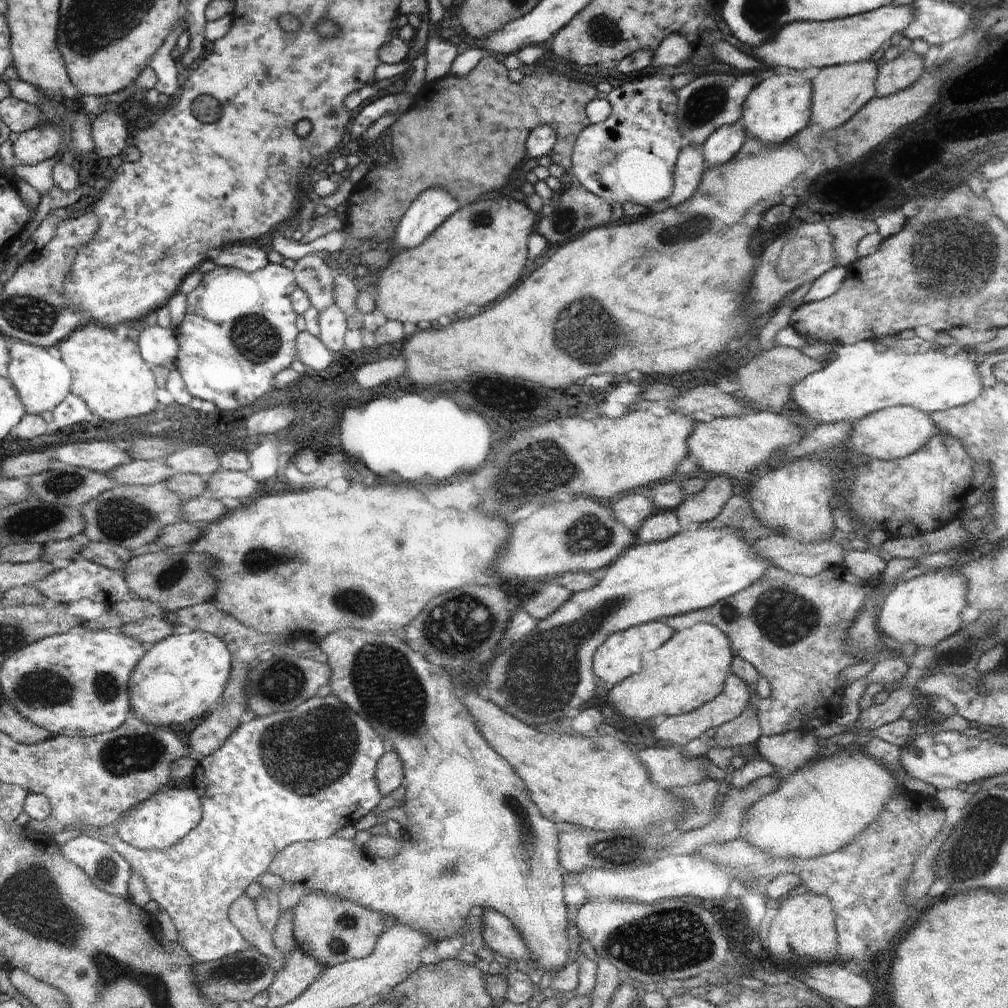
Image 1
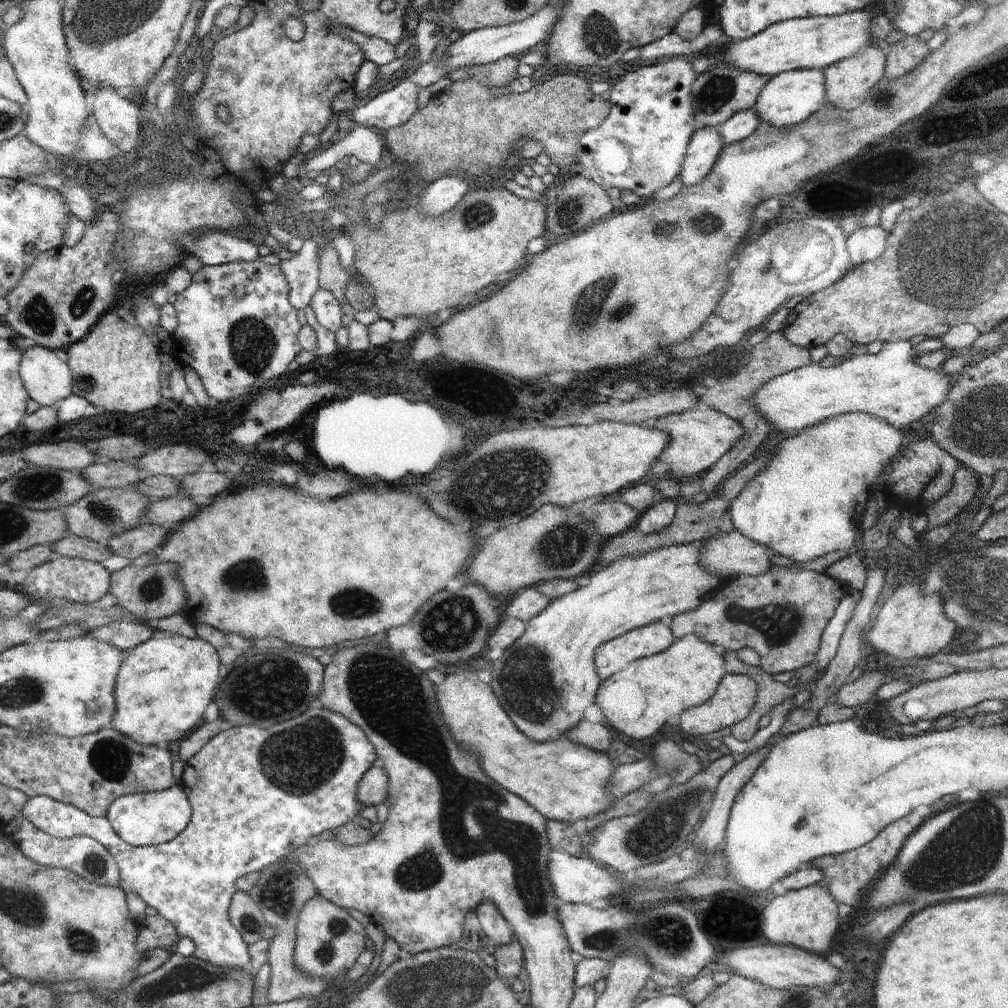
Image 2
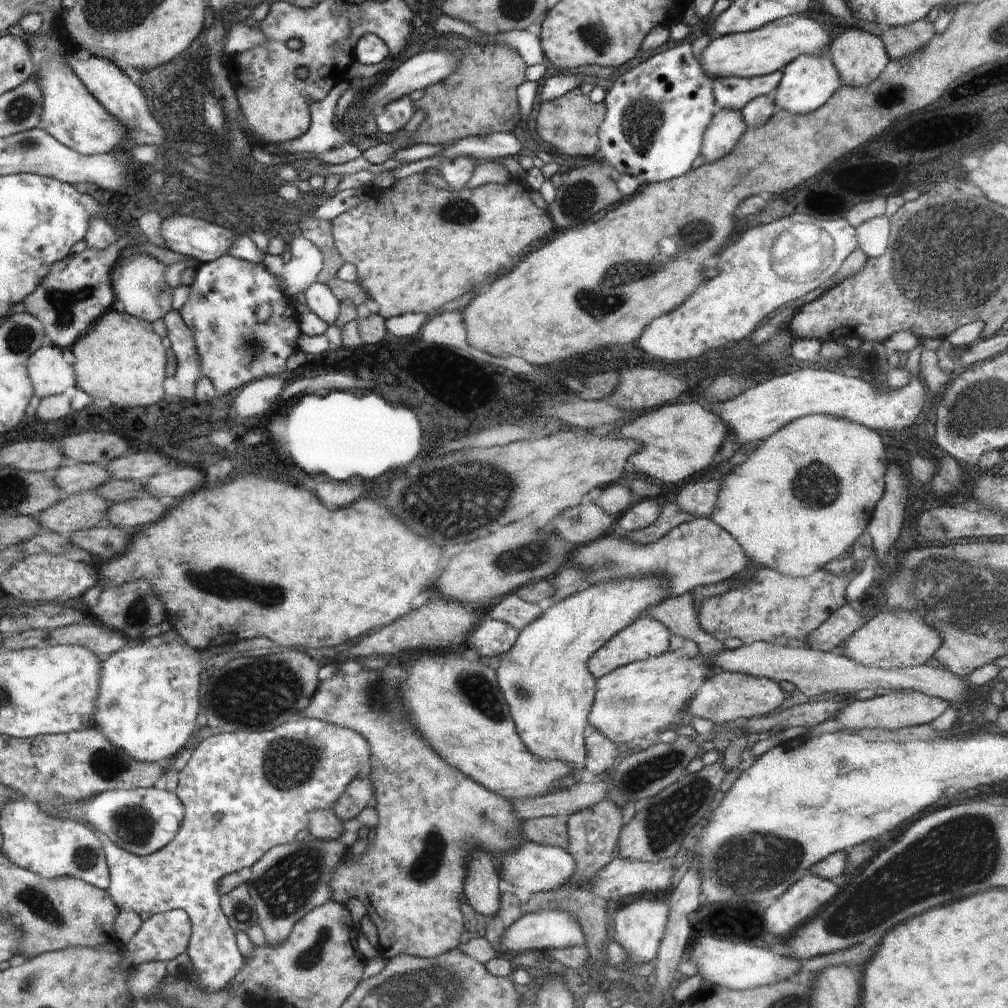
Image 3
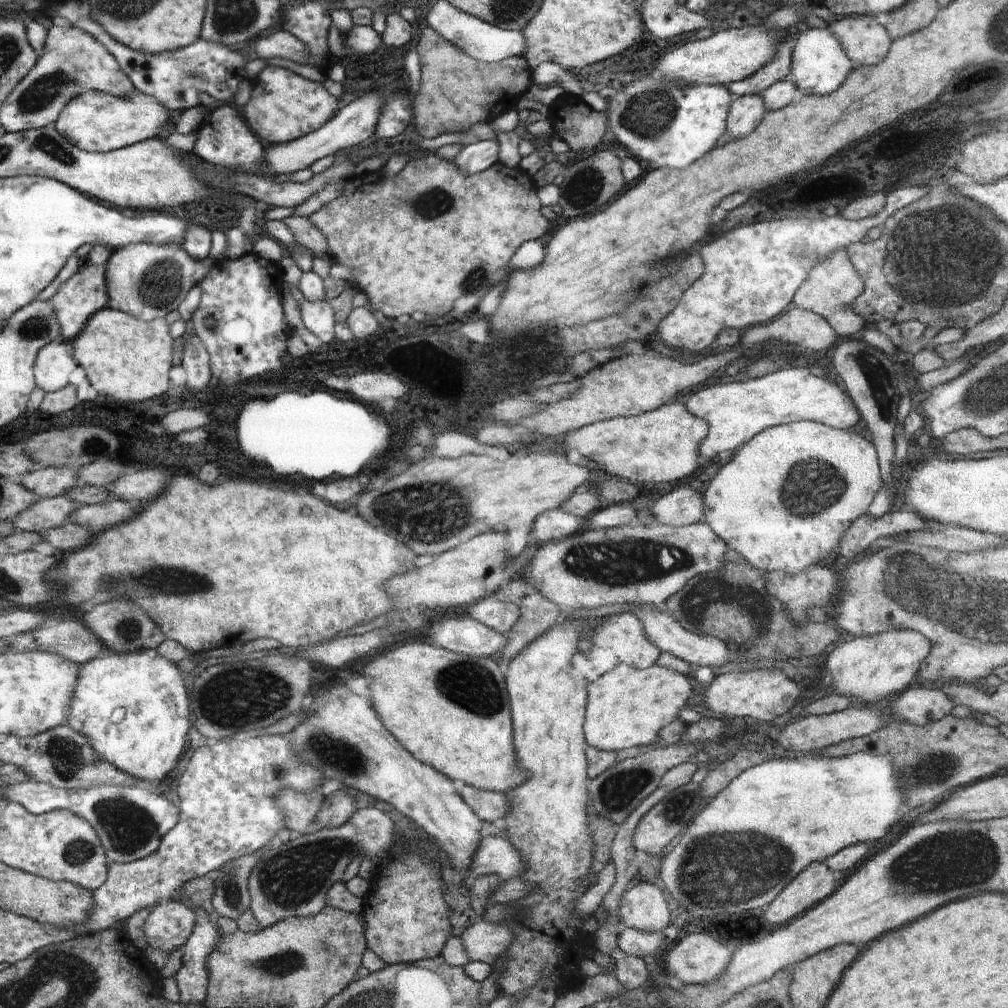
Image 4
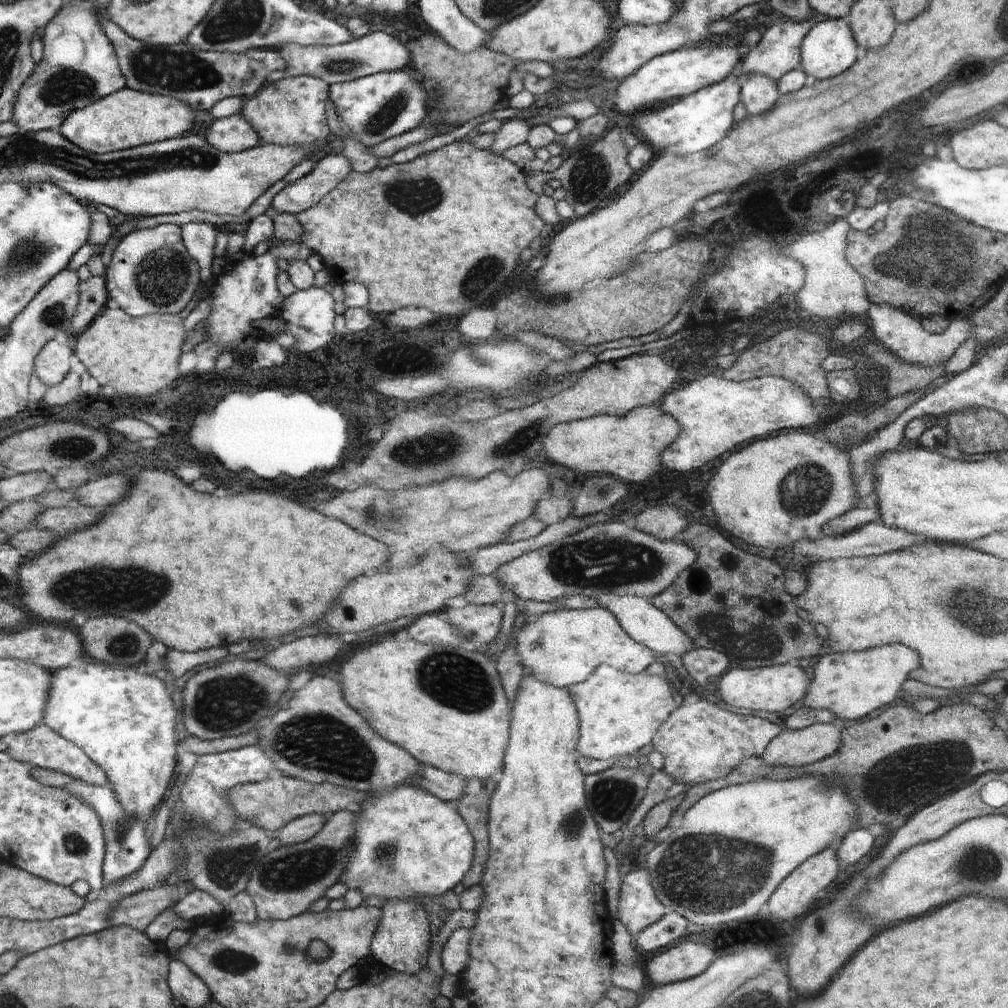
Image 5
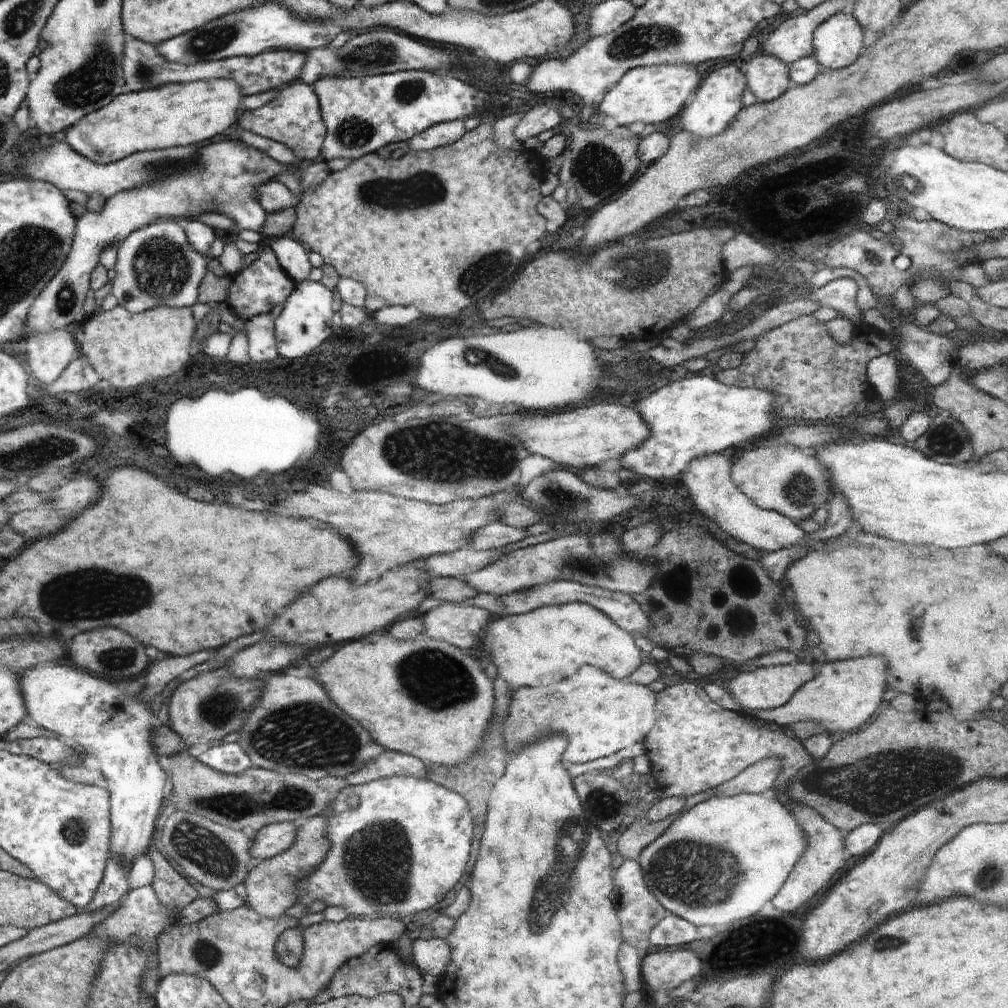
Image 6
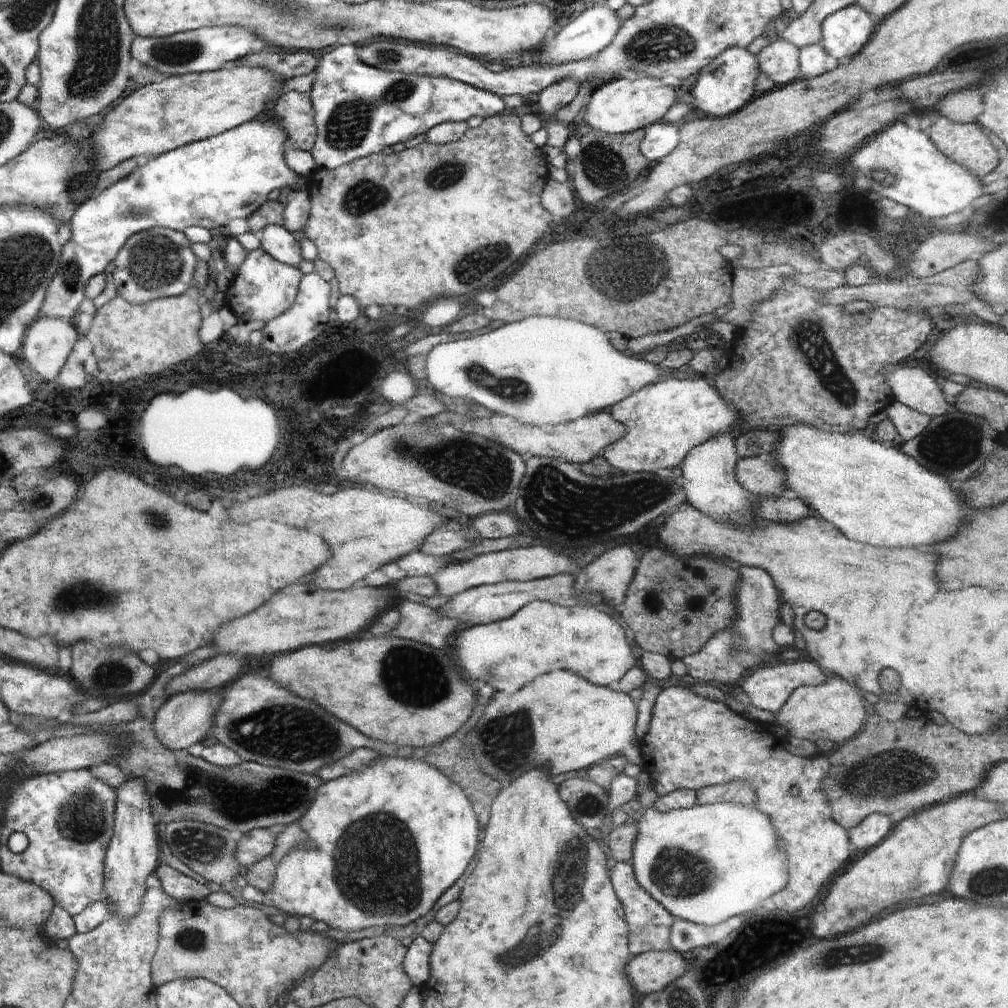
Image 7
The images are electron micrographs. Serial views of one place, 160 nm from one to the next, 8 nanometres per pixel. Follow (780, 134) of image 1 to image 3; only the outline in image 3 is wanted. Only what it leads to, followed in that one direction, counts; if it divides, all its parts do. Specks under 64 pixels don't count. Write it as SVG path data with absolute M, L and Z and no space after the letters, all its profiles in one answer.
M829 50L813 55L797 56L791 63L783 68L783 75L776 90L771 94L778 108L782 107L788 112L812 112L820 108L830 96L841 86L843 80L831 59Z

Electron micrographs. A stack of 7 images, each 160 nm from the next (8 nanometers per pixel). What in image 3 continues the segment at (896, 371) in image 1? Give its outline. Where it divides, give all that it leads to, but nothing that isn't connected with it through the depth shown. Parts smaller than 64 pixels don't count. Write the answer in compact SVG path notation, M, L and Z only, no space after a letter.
M807 365L794 372L778 372L770 380L749 386L735 397L721 401L708 401L706 408L709 408L722 419L722 422L727 426L727 433L728 431L733 433L739 444L746 444L746 442L752 442L752 440L754 442L763 440L768 435L773 435L776 431L779 431L785 424L806 415L837 416L854 421L873 431L908 428L914 424L916 417L920 414L923 404L920 396L924 394L924 389L925 383L919 375L918 380L912 378L910 384L908 383L899 391L891 389L888 393L878 393L877 389L874 389L871 384L852 373L833 372L825 368Z

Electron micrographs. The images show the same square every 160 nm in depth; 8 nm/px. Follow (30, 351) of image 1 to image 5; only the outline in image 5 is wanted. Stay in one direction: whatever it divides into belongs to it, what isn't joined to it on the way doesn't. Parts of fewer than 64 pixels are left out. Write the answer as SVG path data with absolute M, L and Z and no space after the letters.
M52 339L37 355L34 370L42 382L52 386L61 383L69 374L70 358L72 358L70 347Z

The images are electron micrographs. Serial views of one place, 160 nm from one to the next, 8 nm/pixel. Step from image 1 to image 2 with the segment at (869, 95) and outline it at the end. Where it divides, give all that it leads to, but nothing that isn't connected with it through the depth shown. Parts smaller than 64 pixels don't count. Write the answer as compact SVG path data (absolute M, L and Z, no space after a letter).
M875 41L864 45L860 51L850 55L848 58L839 60L834 64L823 68L825 83L828 90L828 100L840 108L854 108L860 104L873 86L885 76L887 56Z

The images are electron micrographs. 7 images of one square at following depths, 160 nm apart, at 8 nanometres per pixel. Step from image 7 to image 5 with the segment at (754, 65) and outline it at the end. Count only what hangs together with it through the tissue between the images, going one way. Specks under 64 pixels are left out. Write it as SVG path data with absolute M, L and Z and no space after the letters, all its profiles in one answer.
M730 73L724 80L701 88L683 99L662 103L639 111L630 120L622 124L635 126L639 137L648 142L654 151L674 151L679 155L688 155L709 150L726 136L734 122L734 106L741 101L739 78Z

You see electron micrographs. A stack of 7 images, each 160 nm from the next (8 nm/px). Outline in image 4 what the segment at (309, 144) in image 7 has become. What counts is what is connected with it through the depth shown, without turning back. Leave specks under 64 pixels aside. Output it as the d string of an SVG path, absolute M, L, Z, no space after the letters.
M256 64L251 69L252 93L242 107L241 115L248 128L265 143L289 143L317 131L337 112L337 99L331 96L321 82L297 75L290 69Z

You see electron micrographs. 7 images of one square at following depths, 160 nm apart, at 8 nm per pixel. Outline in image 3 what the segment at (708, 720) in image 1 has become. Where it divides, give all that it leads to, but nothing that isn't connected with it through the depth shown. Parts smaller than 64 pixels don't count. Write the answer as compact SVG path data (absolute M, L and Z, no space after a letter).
M716 670L698 687L697 693L687 707L690 714L696 716L695 718L706 718L715 726L720 726L736 719L768 715L783 702L784 693L777 681L766 677Z

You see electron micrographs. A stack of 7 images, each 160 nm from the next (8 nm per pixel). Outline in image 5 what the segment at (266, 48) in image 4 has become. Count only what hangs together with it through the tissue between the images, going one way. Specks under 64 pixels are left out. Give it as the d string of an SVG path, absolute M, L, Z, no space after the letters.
M381 31L370 32L367 35L353 38L349 43L336 46L306 46L290 43L278 49L278 52L286 63L286 69L280 74L282 77L308 75L322 79L330 86L334 83L353 81L381 72L400 71L406 64L411 64L411 55L406 50L406 46L398 39Z

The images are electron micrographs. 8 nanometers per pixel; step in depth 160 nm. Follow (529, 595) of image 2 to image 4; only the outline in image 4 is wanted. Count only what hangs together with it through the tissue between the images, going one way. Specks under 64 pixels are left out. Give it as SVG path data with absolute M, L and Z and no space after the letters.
M490 595L474 603L472 608L462 614L504 635L513 627L513 624L516 624L520 616L520 607L512 603L503 603Z

